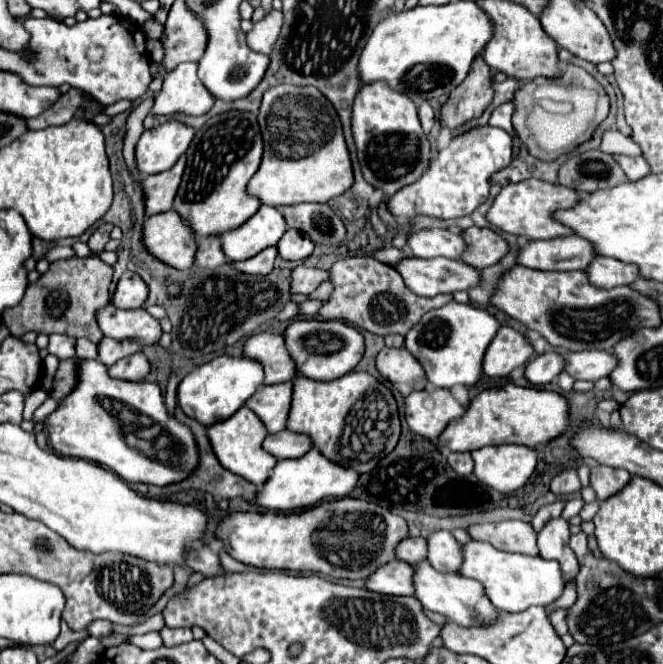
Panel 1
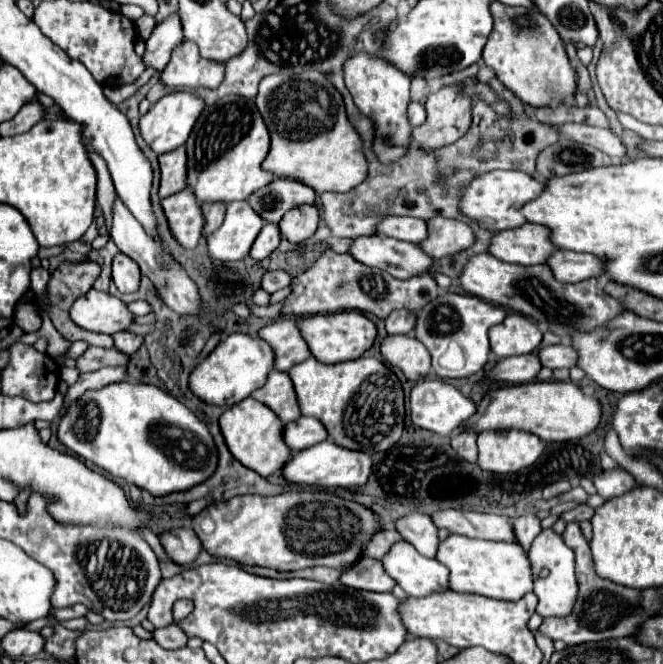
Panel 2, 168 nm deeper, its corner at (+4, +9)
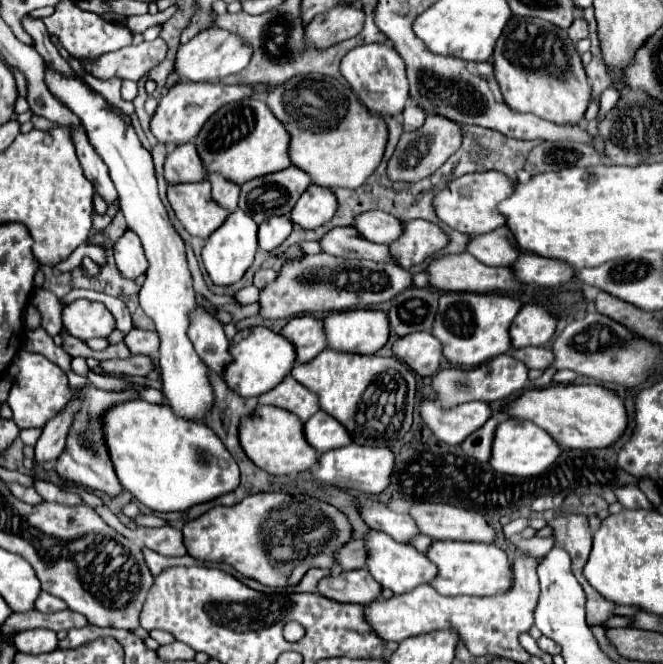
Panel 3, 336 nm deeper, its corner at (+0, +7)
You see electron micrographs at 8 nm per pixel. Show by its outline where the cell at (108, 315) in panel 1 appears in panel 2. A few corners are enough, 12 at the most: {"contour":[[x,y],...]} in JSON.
{"contour":[[89,290],[71,320],[91,332],[115,334],[133,324],[127,304]]}

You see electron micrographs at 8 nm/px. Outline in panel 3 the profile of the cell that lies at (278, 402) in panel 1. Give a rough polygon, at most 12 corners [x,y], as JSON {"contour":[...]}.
{"contour":[[287,376],[261,394],[273,404],[307,422],[319,410],[319,396]]}

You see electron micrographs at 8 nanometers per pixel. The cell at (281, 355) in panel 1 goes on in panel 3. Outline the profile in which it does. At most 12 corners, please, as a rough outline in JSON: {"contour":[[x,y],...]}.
{"contour":[[295,316],[281,330],[299,362],[327,348],[323,320]]}

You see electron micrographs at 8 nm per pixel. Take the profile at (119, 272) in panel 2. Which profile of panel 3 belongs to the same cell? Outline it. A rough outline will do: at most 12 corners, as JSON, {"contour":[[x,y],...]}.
{"contour":[[129,228],[115,242],[121,276],[131,280],[149,266],[137,234]]}

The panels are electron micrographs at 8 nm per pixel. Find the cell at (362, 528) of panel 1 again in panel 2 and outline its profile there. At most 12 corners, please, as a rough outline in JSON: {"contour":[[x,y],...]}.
{"contour":[[327,492],[235,496],[193,518],[217,558],[327,566],[393,592],[363,556],[379,516]]}

